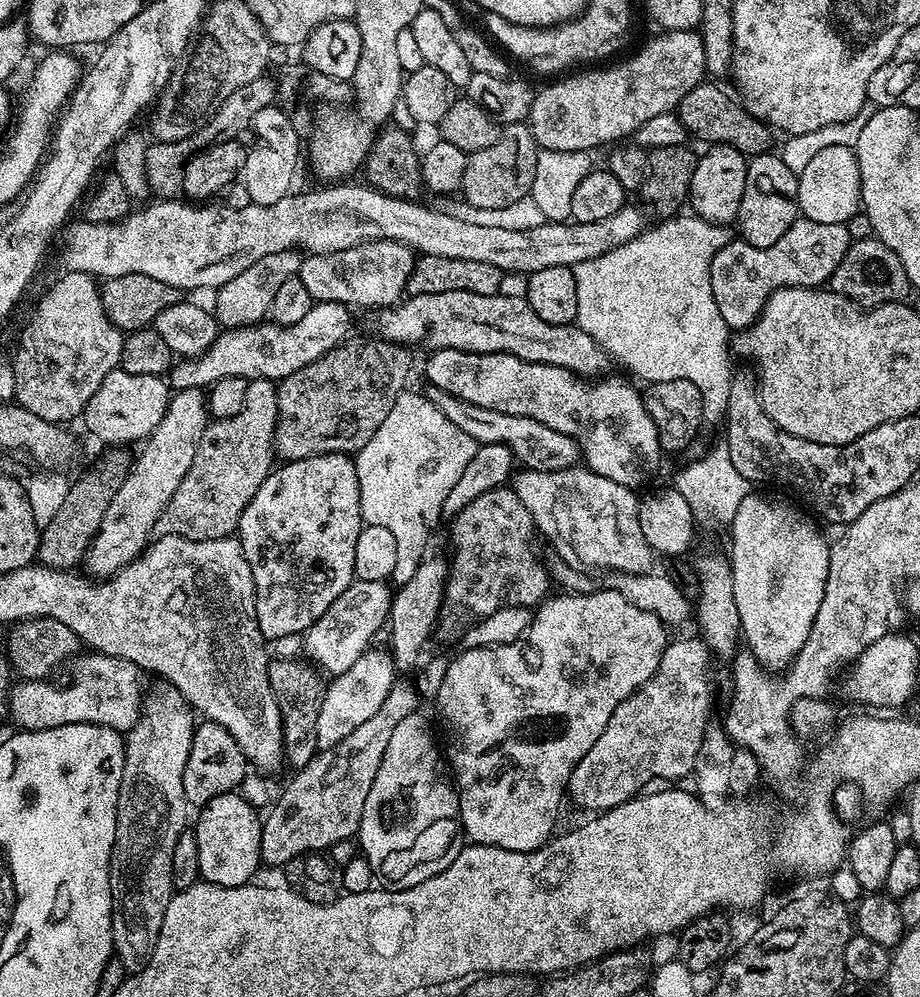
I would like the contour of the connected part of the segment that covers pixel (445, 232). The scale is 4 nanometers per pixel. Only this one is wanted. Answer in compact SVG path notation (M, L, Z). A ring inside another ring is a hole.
M332 182L327 186L320 186L324 188L318 189L317 192L300 192L297 196L286 195L273 205L248 202L245 203L245 208L204 208L208 206L197 206L180 198L157 199L152 202L156 204L149 203L144 206L149 208L144 208L141 212L133 211L114 224L95 224L80 218L65 234L64 249L61 250L60 256L64 259L63 267L67 271L85 272L104 280L113 280L122 274L146 274L146 278L158 278L158 282L166 282L181 290L215 290L230 282L230 278L238 278L238 274L242 274L246 266L254 266L258 258L266 258L270 254L303 250L313 256L325 256L367 240L397 240L425 256L490 262L490 266L498 266L505 274L531 274L546 266L572 268L573 265L587 259L598 258L599 255L630 242L646 228L643 214L632 202L628 202L622 210L618 210L618 214L610 214L610 218L601 218L598 222L546 222L530 230L502 230L502 226L477 226L470 222L462 222L462 218L452 215L451 211L439 212L436 208L416 204L420 202L412 198L387 196L364 182L352 183L356 182Z

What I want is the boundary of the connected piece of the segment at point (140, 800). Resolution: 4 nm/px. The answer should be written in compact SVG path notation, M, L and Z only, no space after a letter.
M156 682L144 697L138 722L124 736L124 765L116 807L116 837L112 843L108 869L112 891L112 946L115 955L128 970L139 970L148 963L162 930L162 918L166 918L166 906L174 895L170 858L174 858L174 846L190 824L190 805L182 790L182 774L186 770L186 758L190 758L190 746L196 733L197 721L192 720L192 716L193 709L173 684Z

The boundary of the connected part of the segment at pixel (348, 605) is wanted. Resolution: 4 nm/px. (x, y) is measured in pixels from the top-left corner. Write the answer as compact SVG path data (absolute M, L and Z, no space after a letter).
M353 579L352 584L330 604L326 614L322 614L318 622L314 622L303 633L303 655L330 676L350 670L361 654L371 647L370 642L383 624L385 627L389 621L393 595L391 587L385 581Z

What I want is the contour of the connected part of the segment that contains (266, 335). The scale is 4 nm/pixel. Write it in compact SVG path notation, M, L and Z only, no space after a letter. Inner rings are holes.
M313 303L310 314L300 319L297 324L273 324L261 322L245 328L224 330L200 356L184 358L173 363L170 369L170 384L173 389L207 389L222 378L237 376L243 380L285 380L294 370L318 362L323 354L345 343L349 337L351 309L340 303Z

